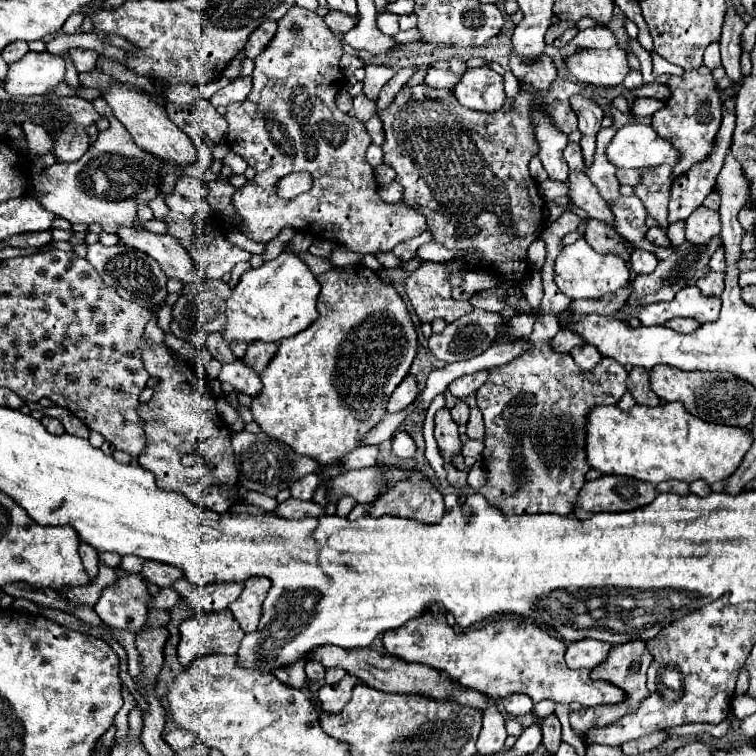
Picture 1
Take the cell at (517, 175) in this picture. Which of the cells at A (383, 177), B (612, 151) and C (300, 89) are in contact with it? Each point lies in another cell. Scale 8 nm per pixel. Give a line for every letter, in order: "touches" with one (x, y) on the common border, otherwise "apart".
A: touches (392, 168)
B: apart
C: touches (417, 211)

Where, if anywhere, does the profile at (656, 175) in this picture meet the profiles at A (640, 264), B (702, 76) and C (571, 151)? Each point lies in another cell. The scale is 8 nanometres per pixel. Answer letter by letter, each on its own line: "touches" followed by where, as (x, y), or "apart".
A: apart
B: touches (669, 174)
C: apart

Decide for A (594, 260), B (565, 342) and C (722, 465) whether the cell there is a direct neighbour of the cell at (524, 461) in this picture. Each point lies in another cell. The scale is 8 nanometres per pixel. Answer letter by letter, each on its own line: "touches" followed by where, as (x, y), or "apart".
A: touches (554, 279)
B: touches (555, 348)
C: touches (586, 430)

